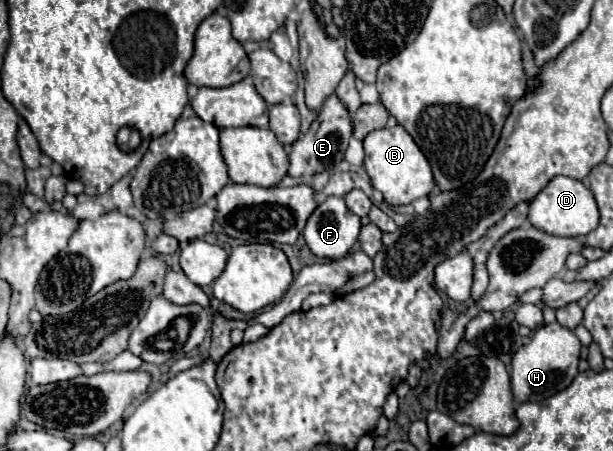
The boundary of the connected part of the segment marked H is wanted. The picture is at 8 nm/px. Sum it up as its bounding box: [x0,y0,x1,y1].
[510,322,580,404]

